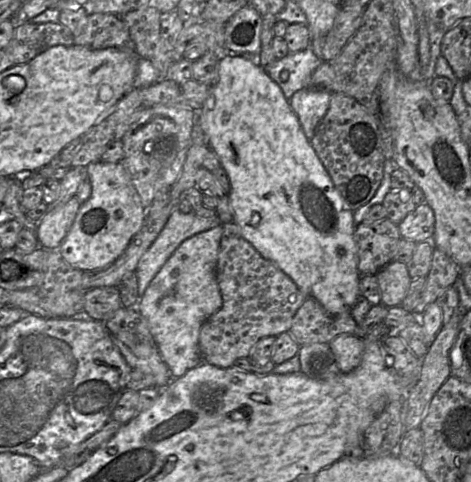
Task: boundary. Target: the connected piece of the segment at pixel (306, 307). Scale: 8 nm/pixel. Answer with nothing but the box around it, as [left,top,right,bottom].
[289,297,367,346]

